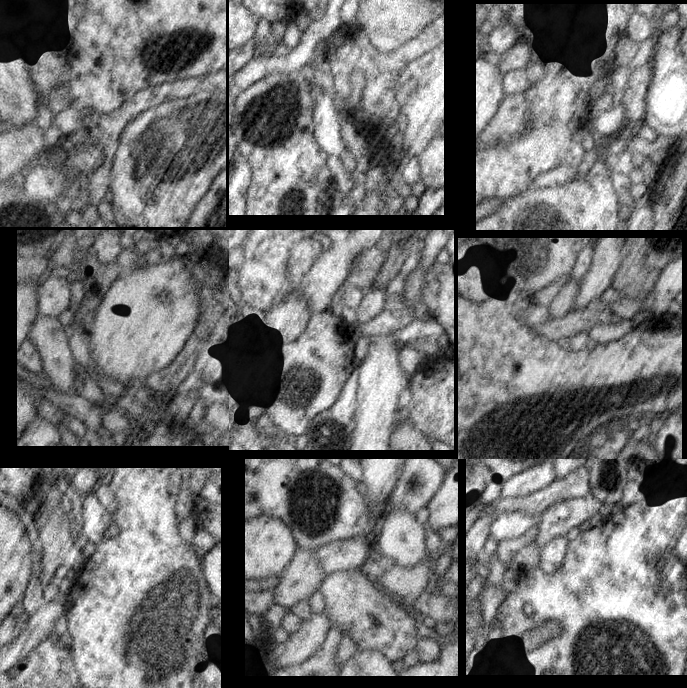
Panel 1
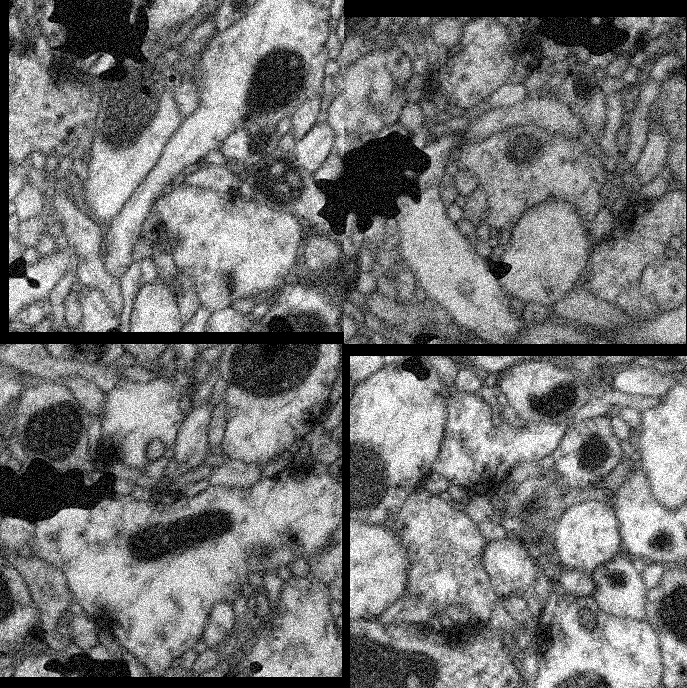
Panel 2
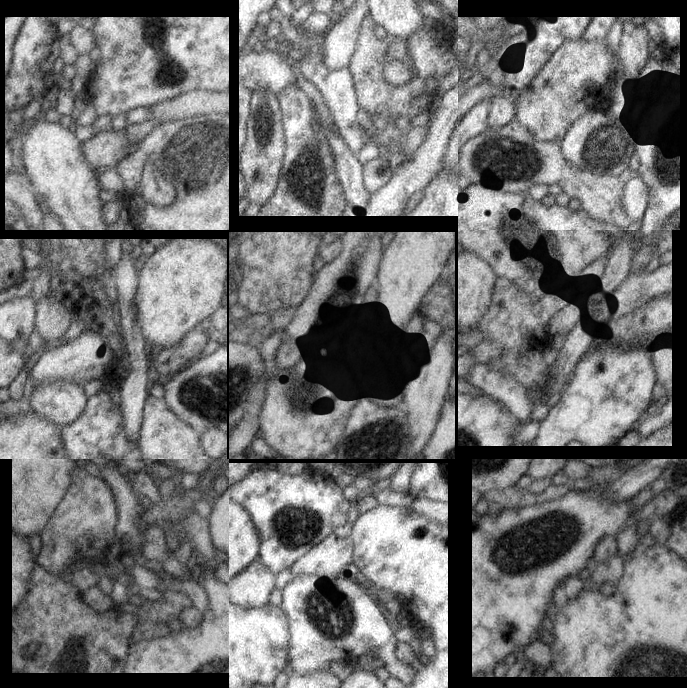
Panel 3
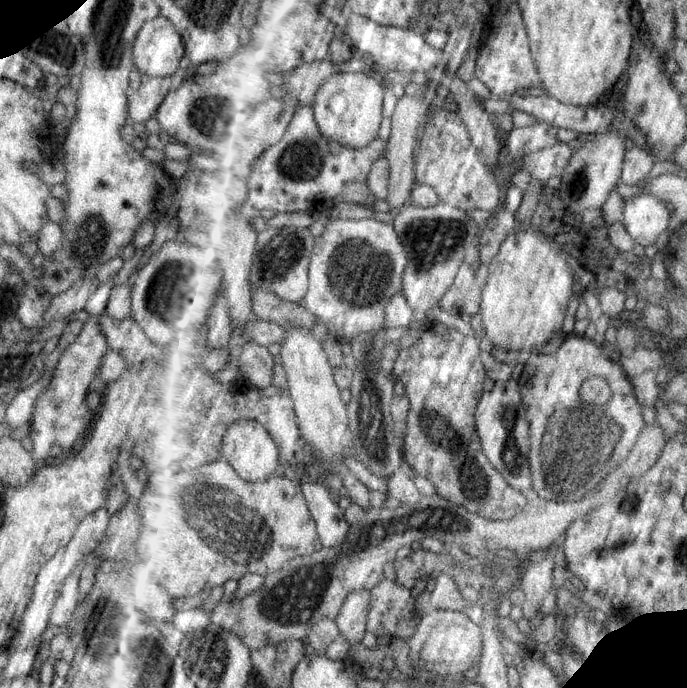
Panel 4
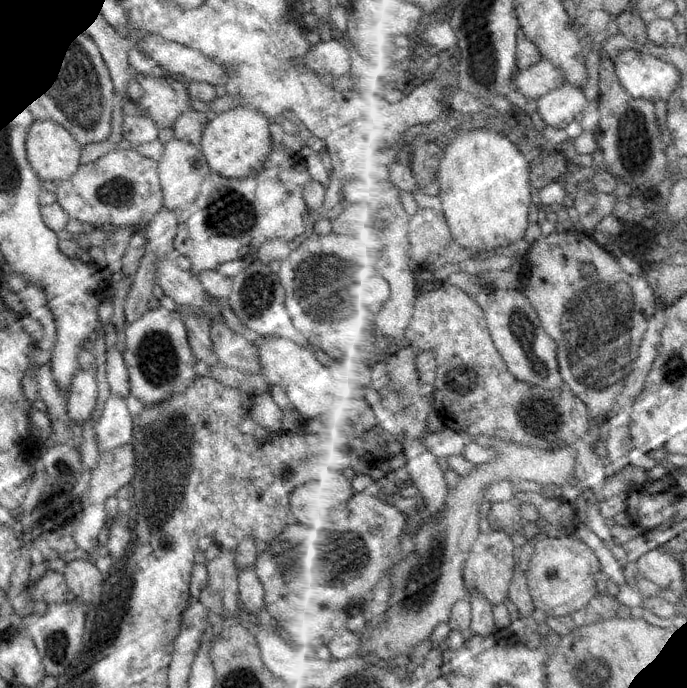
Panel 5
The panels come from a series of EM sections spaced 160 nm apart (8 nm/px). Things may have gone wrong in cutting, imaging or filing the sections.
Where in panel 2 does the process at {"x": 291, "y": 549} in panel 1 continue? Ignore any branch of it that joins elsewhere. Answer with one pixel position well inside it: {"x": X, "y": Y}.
{"x": 587, "y": 534}

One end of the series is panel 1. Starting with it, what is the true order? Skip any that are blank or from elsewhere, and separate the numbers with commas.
1, 5, 4, 3, 2

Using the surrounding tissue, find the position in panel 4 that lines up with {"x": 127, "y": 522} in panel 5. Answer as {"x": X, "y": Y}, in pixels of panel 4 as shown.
{"x": 73, "y": 412}

